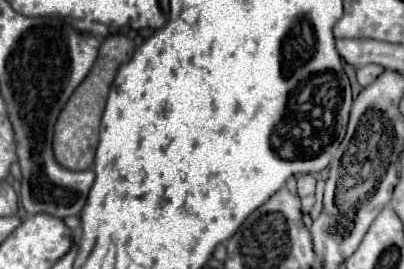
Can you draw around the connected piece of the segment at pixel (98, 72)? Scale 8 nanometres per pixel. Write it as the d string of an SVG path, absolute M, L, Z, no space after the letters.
M112 34L102 42L98 60L94 62L90 74L84 78L78 90L70 96L68 104L58 116L58 122L54 128L54 156L60 166L68 170L88 170L92 166L96 146L98 146L98 126L100 126L100 118L106 106L110 86L114 82L114 76L120 64L124 60L130 60L132 54L134 54L134 42L124 34Z

